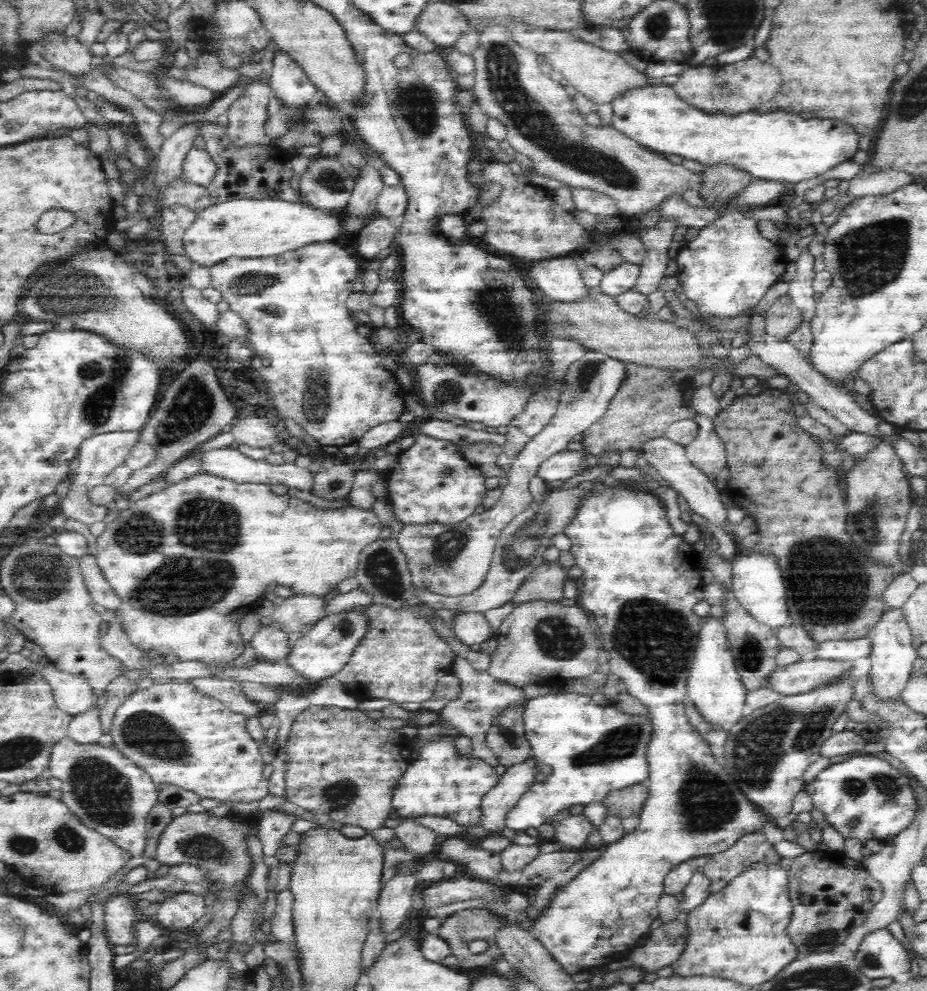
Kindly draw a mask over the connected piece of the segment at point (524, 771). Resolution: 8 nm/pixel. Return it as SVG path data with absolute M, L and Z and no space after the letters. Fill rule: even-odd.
M522 762L507 774L498 777L497 784L482 797L479 826L490 832L501 832L508 826L510 811L517 806L522 793L528 792L538 773L538 764Z

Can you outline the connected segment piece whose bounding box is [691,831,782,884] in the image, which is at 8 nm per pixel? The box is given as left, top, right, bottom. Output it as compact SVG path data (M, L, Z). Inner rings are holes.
M752 831L743 834L728 850L708 857L694 858L691 862L694 870L705 874L711 882L724 881L727 884L748 865L759 861L778 864L782 858L762 833Z

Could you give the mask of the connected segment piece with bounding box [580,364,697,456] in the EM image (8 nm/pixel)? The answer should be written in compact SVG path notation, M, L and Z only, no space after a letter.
M626 364L626 376L612 397L606 412L581 432L580 444L586 454L602 456L606 452L623 453L640 450L650 439L662 436L672 422L694 418L693 393L697 391L692 380L674 382L677 370L657 368L656 365Z

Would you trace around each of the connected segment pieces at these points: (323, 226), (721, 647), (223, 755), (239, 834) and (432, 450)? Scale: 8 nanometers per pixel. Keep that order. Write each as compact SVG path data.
M241 198L219 202L201 210L193 226L186 230L183 246L194 266L212 268L232 256L263 259L298 250L308 244L333 243L345 236L345 222L336 213L314 208L306 202Z
M708 614L702 619L695 657L690 667L686 696L690 698L703 721L710 726L721 727L726 723L738 724L746 714L744 700L747 690L744 688L740 675L736 670L736 663L729 640L726 636L725 620Z
M189 681L180 684L150 682L136 689L116 710L110 735L114 741L112 747L124 759L136 762L136 766L142 768L158 788L170 784L197 794L202 799L233 802L234 805L238 802L258 802L268 796L268 782L262 774L265 764L258 744L247 731L247 719L242 714L232 712L222 702L198 692Z
M186 813L174 817L166 825L158 844L155 859L160 864L174 866L188 863L206 870L210 881L224 885L245 882L254 865L245 839L257 836L257 821L232 821L227 816L205 813Z
M416 431L412 446L397 457L386 479L386 499L404 525L460 524L474 515L487 493L485 477L460 453L457 445Z

